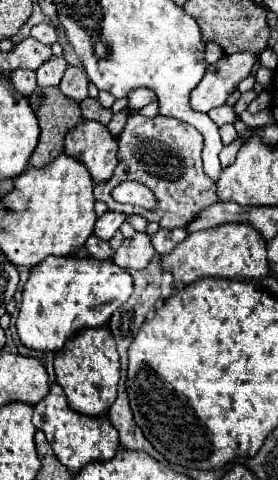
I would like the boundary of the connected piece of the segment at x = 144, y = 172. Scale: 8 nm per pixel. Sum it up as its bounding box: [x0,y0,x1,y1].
[94,113,218,229]

